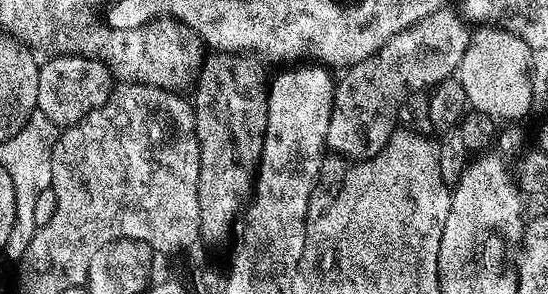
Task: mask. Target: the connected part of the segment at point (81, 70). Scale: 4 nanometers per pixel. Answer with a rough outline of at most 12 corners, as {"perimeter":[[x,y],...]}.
{"perimeter":[[54,55],[38,68],[37,110],[59,129],[116,86],[99,59]]}

